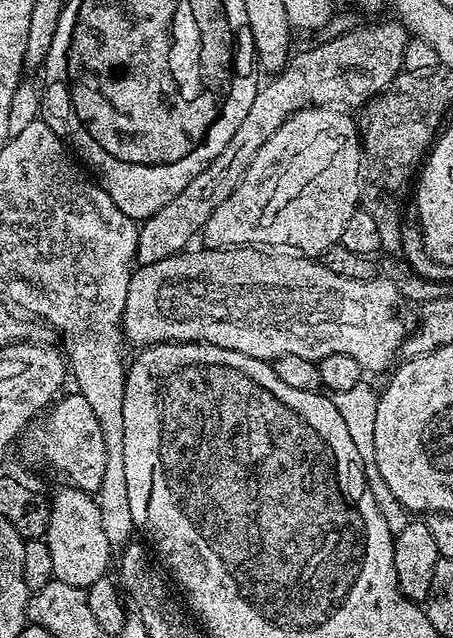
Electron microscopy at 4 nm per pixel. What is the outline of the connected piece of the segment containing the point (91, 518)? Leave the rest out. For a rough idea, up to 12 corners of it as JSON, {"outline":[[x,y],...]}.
{"outline":[[92,493],[50,497],[55,579],[87,589],[113,547]]}

